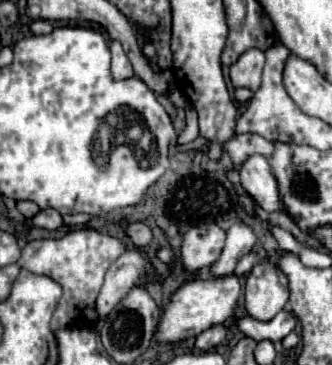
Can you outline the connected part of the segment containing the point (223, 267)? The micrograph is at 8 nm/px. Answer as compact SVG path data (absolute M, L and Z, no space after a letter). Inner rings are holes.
M234 224L230 226L230 230L226 232L226 244L224 244L224 250L220 254L220 258L210 266L210 272L216 276L216 278L222 278L222 276L228 276L234 272L238 260L248 254L254 244L258 242L258 236L256 232L248 226L248 224Z

